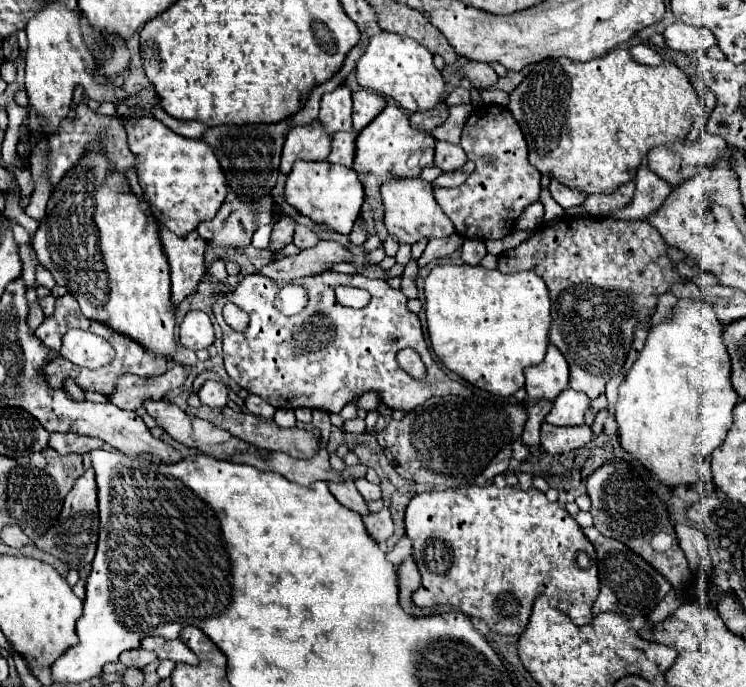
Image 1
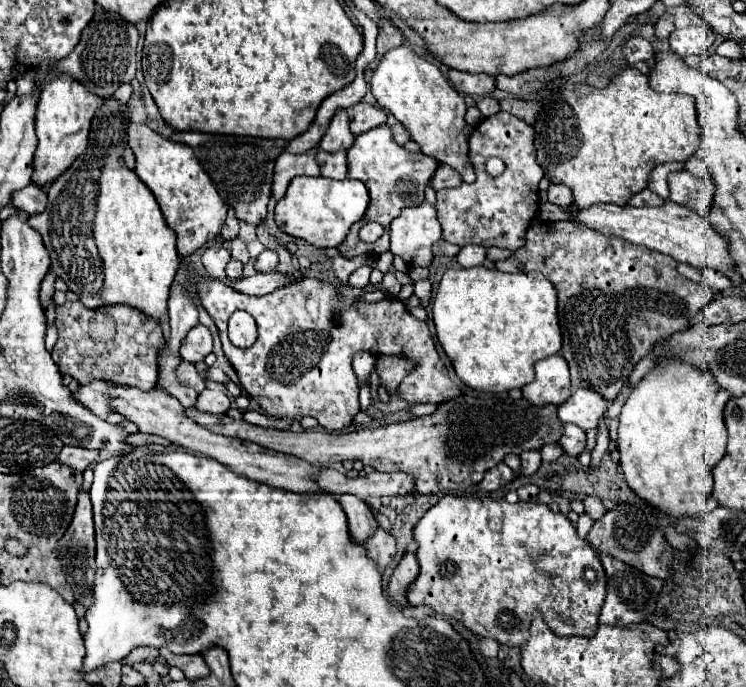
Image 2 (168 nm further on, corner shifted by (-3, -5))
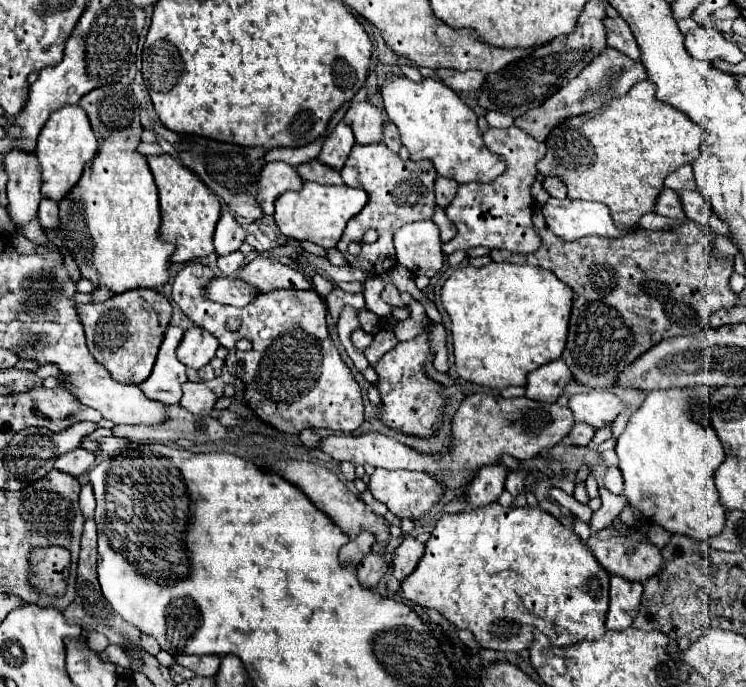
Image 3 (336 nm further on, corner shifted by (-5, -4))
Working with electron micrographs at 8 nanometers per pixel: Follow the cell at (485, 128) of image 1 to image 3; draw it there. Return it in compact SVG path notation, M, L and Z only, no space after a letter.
M518 126L506 128L488 128L484 134L484 144L490 152L498 154L506 162L506 170L492 182L468 182L460 184L454 200L446 206L448 220L456 226L456 236L442 244L446 254L456 250L470 250L474 246L486 248L504 248L510 252L534 252L540 246L540 238L534 232L532 224L532 184L536 180L536 162L546 154L544 142L538 142Z

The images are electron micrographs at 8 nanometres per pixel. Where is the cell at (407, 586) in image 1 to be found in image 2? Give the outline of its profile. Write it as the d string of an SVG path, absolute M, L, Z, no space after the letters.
M406 551L406 553L402 555L402 561L398 563L398 567L394 569L388 587L386 587L390 599L392 599L396 605L400 605L400 607L406 607L406 605L408 605L408 601L406 601L406 589L408 589L408 585L418 577L418 573L420 573L420 565L418 565L416 553Z

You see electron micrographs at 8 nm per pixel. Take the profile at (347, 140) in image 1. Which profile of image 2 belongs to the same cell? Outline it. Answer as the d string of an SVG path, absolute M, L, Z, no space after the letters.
M318 151L318 165L322 167L322 175L324 177L330 177L330 179L346 179L346 175L348 175L346 153L328 155L326 151Z

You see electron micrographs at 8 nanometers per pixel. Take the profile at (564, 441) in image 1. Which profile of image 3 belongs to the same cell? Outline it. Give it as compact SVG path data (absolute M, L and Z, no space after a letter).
M574 424L574 428L568 434L568 438L574 446L588 446L592 436L594 436L594 428L588 424Z

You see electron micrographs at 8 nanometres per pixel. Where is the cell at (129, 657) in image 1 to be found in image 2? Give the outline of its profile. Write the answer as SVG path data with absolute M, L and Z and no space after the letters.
M136 647L128 655L126 661L130 661L130 663L134 663L134 661L150 661L150 663L154 663L156 657L158 657L158 649L156 647Z

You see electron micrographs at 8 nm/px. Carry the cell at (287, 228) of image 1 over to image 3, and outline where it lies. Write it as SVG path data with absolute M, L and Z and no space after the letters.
M258 256L246 264L238 276L246 282L252 282L260 292L272 292L280 288L310 288L310 282L304 274L282 264L280 260L264 256Z

